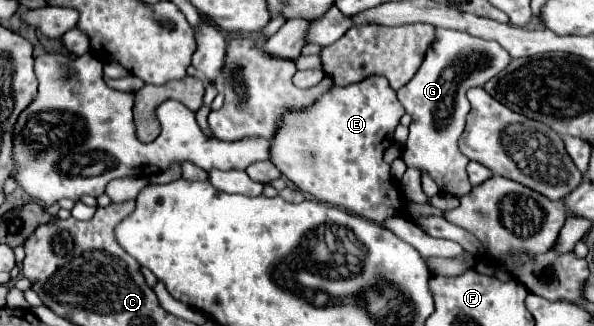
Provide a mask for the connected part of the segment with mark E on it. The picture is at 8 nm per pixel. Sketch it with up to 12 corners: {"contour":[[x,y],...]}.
{"contour":[[381,75],[285,117],[271,163],[375,223],[405,215],[383,161],[403,113]]}

